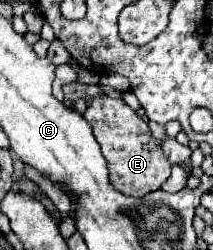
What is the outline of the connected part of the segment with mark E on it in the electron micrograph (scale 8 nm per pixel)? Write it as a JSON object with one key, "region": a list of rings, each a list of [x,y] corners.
{"region":[[[97,96],[87,102],[83,118],[89,122],[95,140],[101,146],[101,152],[107,160],[109,180],[125,196],[145,196],[153,190],[159,190],[171,174],[171,164],[161,148],[161,140],[155,140],[149,132],[149,126],[131,110],[125,102],[113,100],[109,96]]]}

